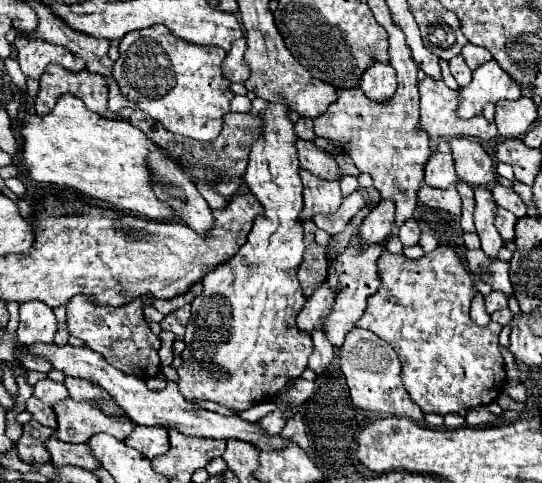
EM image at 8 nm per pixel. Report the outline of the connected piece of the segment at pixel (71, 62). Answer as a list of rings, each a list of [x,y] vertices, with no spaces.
[[[16,37],[16,49],[18,49],[18,61],[22,67],[22,73],[32,79],[40,79],[46,65],[60,63],[62,67],[70,71],[82,71],[84,63],[82,59],[74,57],[66,47],[52,45],[44,39],[30,39],[30,37]]]

